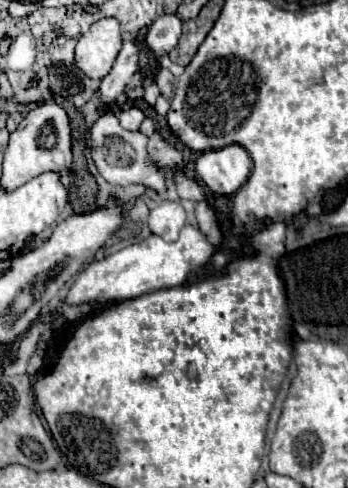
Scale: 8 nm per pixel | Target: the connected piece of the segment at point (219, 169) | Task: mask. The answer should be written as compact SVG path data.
M239 144L201 152L197 160L203 160L203 164L195 168L197 176L213 194L223 196L235 194L247 182L253 166L249 152Z

